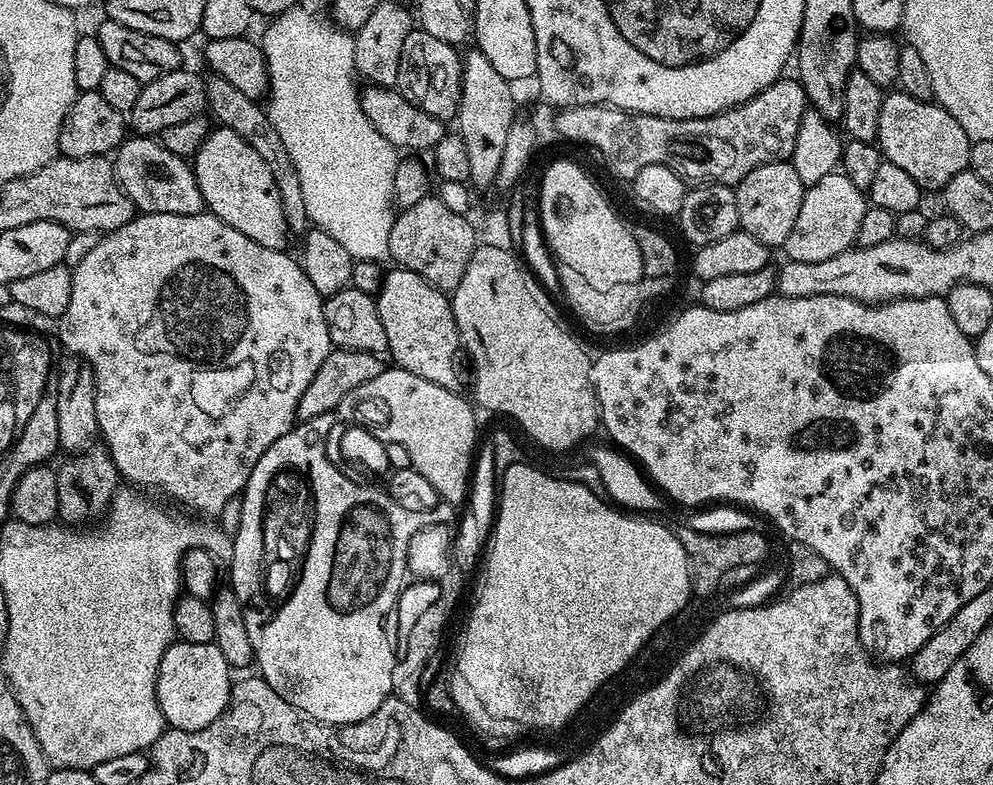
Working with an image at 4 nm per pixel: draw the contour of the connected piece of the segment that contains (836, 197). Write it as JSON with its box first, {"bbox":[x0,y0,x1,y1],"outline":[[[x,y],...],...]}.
{"bbox":[782,172,868,262],"outline":[[[843,172],[826,174],[826,178],[805,187],[798,219],[790,229],[790,238],[786,238],[782,246],[783,255],[794,262],[822,262],[849,251],[856,244],[868,207],[865,193],[860,192]]]}

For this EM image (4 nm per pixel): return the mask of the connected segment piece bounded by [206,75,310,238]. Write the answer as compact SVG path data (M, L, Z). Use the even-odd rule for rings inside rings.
M213 75L211 79L206 83L207 111L211 119L219 127L234 130L234 134L238 134L238 138L242 138L242 142L251 146L262 157L262 162L266 162L270 175L274 177L274 186L278 186L278 194L282 198L282 212L288 223L288 231L293 237L303 237L310 228L310 221L306 214L306 201L302 199L302 182L298 182L298 170L294 170L294 162L290 162L290 154L286 154L286 146L278 130L274 130L274 122L270 122L265 105L260 100L246 98L242 90L230 86L230 82L221 76Z

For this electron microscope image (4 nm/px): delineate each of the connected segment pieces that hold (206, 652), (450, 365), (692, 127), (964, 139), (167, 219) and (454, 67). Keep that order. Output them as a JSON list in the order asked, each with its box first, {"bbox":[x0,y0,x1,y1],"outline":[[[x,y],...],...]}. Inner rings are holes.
[{"bbox":[156,640,233,732],"outline":[[[176,640],[166,650],[166,654],[162,654],[156,678],[156,697],[165,725],[183,732],[197,732],[210,726],[210,722],[214,722],[214,718],[218,718],[228,708],[233,683],[233,673],[216,644]]]},{"bbox":[376,266,462,389],"outline":[[[399,266],[393,269],[393,272],[385,271],[376,296],[378,318],[382,318],[382,327],[386,330],[387,355],[392,356],[391,363],[418,374],[418,378],[426,378],[426,382],[459,389],[460,372],[456,369],[456,355],[461,355],[462,349],[451,299],[418,274]]]},{"bbox":[556,78,810,186],"outline":[[[781,78],[766,90],[762,90],[745,104],[737,108],[728,108],[706,118],[662,118],[641,112],[625,112],[623,108],[614,108],[606,104],[583,104],[577,108],[561,108],[556,115],[556,132],[564,140],[573,140],[576,144],[589,144],[604,159],[604,164],[624,182],[630,182],[645,166],[666,166],[674,170],[686,182],[701,184],[727,184],[735,186],[740,183],[750,170],[766,166],[779,160],[791,161],[794,154],[794,142],[798,138],[798,126],[809,111],[810,105],[799,79]]]},{"bbox":[875,90,973,190],"outline":[[[899,90],[889,91],[885,95],[882,114],[878,114],[878,134],[875,143],[884,153],[885,159],[894,162],[894,166],[900,167],[901,170],[906,170],[906,174],[910,174],[910,178],[914,178],[914,182],[918,182],[922,190],[928,190],[928,188],[942,190],[946,182],[954,178],[954,174],[962,174],[966,171],[973,145],[966,130],[962,130],[962,126],[958,126],[958,122],[954,122],[954,118],[950,118],[950,114],[940,104],[932,100],[910,98],[910,94]]]},{"bbox":[58,210,334,517],"outline":[[[207,210],[189,216],[146,212],[126,222],[126,226],[101,235],[94,250],[90,250],[90,254],[72,268],[70,306],[58,318],[60,340],[72,351],[69,353],[73,357],[82,358],[92,368],[100,436],[121,477],[132,483],[129,485],[140,490],[157,488],[181,500],[190,511],[200,515],[197,517],[219,517],[222,506],[226,506],[230,498],[243,493],[254,466],[258,466],[258,458],[262,458],[262,454],[266,454],[266,450],[270,450],[270,446],[274,446],[274,442],[278,442],[278,438],[282,438],[297,423],[298,402],[306,386],[310,386],[314,374],[318,374],[318,366],[322,366],[332,353],[334,345],[330,330],[326,330],[325,297],[314,290],[301,261],[288,254],[278,248],[262,246],[254,242],[254,238],[246,238],[242,230],[234,230],[234,226],[222,222]]]},{"bbox":[396,30,464,122],"outline":[[[413,30],[402,45],[402,58],[398,66],[396,88],[407,100],[414,102],[426,114],[445,122],[456,119],[462,98],[462,78],[464,77],[464,61],[457,45],[447,44],[430,34]]]}]

